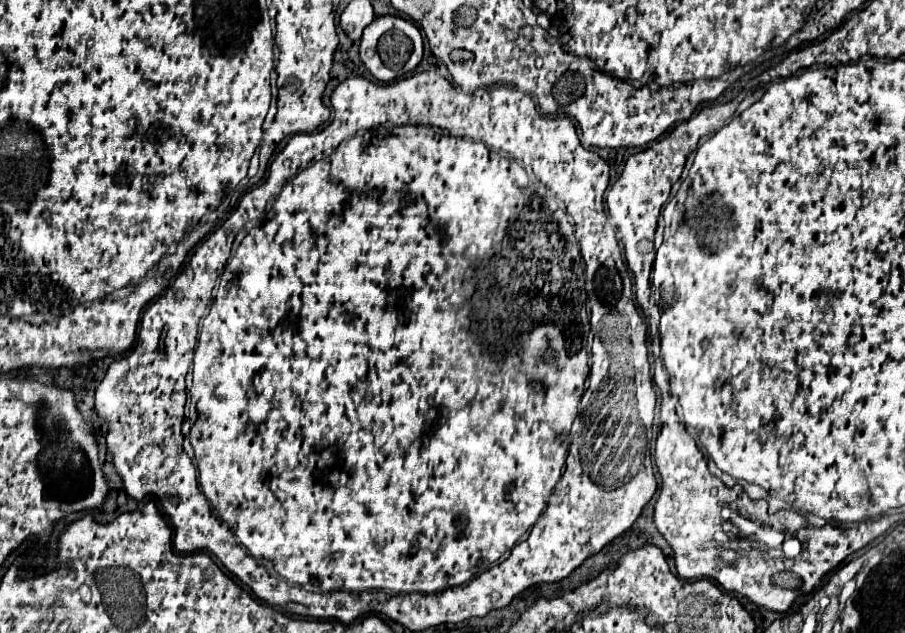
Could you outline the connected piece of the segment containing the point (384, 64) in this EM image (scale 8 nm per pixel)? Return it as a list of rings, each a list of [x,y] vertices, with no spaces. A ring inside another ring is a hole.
[[[394,15],[376,17],[372,21],[372,25],[364,31],[362,41],[360,41],[362,63],[368,67],[368,71],[378,81],[384,81],[384,83],[396,81],[396,79],[408,75],[410,71],[414,71],[418,67],[418,63],[422,61],[422,53],[424,53],[424,41],[422,41],[420,29],[412,21],[406,21],[406,19],[394,17]]]

